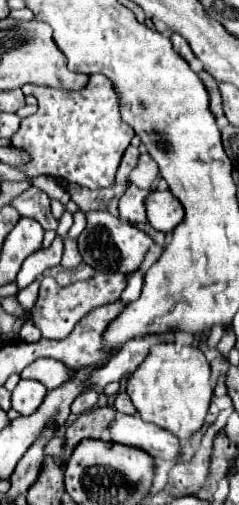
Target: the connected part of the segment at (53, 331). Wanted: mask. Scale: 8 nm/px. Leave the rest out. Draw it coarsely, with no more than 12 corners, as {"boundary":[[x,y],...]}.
{"boundary":[[97,273],[61,287],[43,279],[31,321],[65,339],[91,309],[113,303],[123,275]]}

